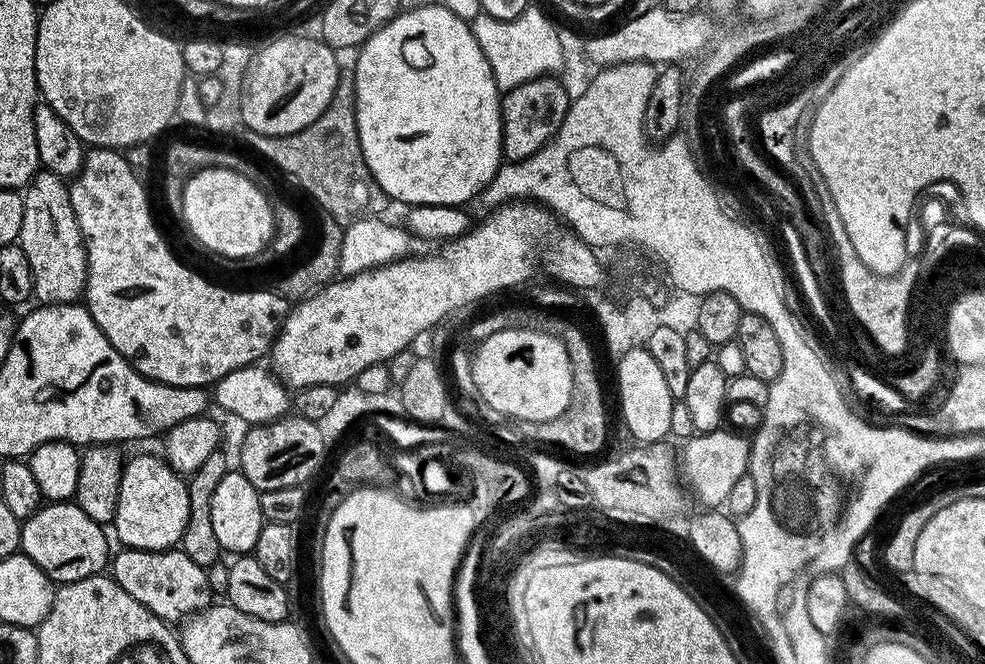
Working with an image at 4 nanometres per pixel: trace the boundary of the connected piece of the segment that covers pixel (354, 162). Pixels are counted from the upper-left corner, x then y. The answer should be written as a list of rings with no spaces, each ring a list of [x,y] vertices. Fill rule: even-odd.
[[[342,46],[336,49],[336,57],[338,58],[338,86],[334,90],[334,98],[330,102],[330,106],[326,106],[326,110],[319,116],[314,122],[310,122],[310,126],[306,126],[302,130],[298,130],[294,134],[286,134],[285,136],[263,136],[257,132],[248,132],[246,138],[248,138],[248,144],[256,152],[261,152],[274,167],[280,172],[285,172],[298,187],[304,192],[309,192],[322,207],[328,211],[327,215],[331,219],[336,220],[342,225],[349,225],[353,220],[360,220],[364,217],[370,216],[380,216],[384,211],[383,208],[390,204],[389,196],[387,196],[383,190],[382,186],[378,184],[375,178],[372,176],[370,170],[367,168],[366,158],[363,157],[362,146],[359,144],[359,132],[358,132],[358,122],[355,118],[355,67],[358,66],[360,48],[355,48],[354,46]]]

